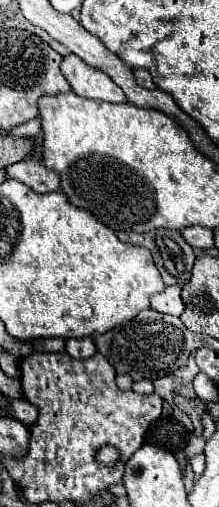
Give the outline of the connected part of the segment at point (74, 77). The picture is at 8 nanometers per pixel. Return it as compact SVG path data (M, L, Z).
M68 54L62 60L60 66L64 78L72 86L74 94L80 94L82 98L94 98L104 102L126 102L126 96L120 86L116 86L108 74L88 66L78 56Z

